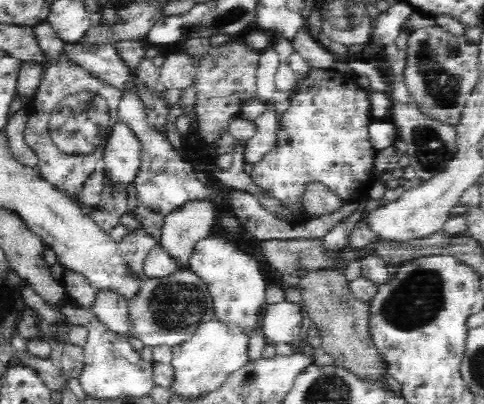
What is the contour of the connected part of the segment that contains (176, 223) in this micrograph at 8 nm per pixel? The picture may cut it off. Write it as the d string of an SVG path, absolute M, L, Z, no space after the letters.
M186 203L180 209L171 211L163 217L158 243L166 251L177 270L185 270L195 247L195 243L204 237L214 225L218 224L218 215L209 203Z

